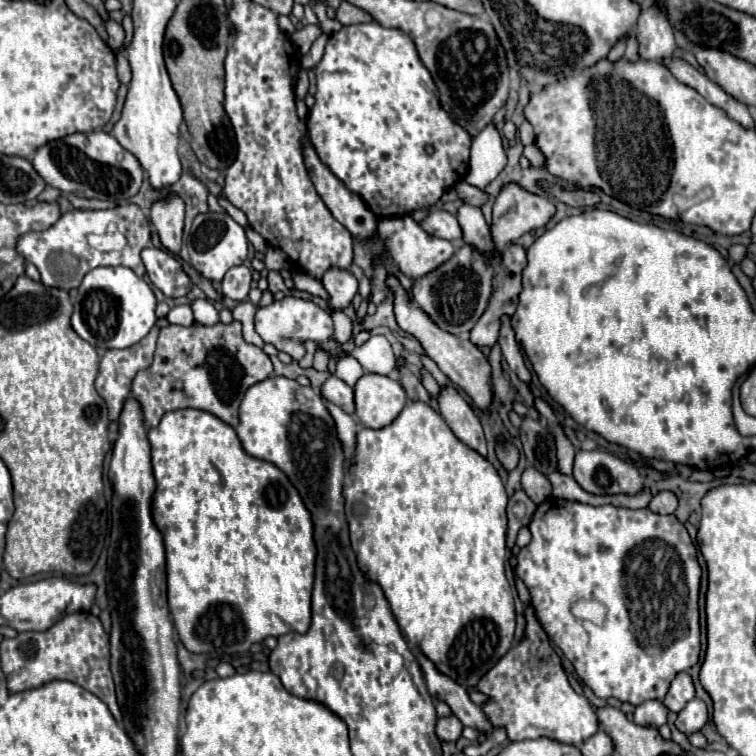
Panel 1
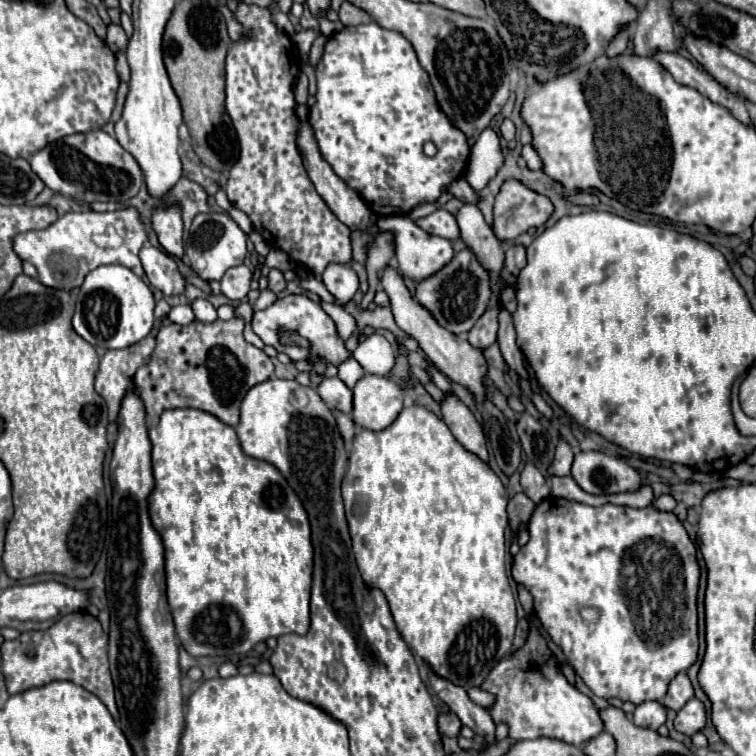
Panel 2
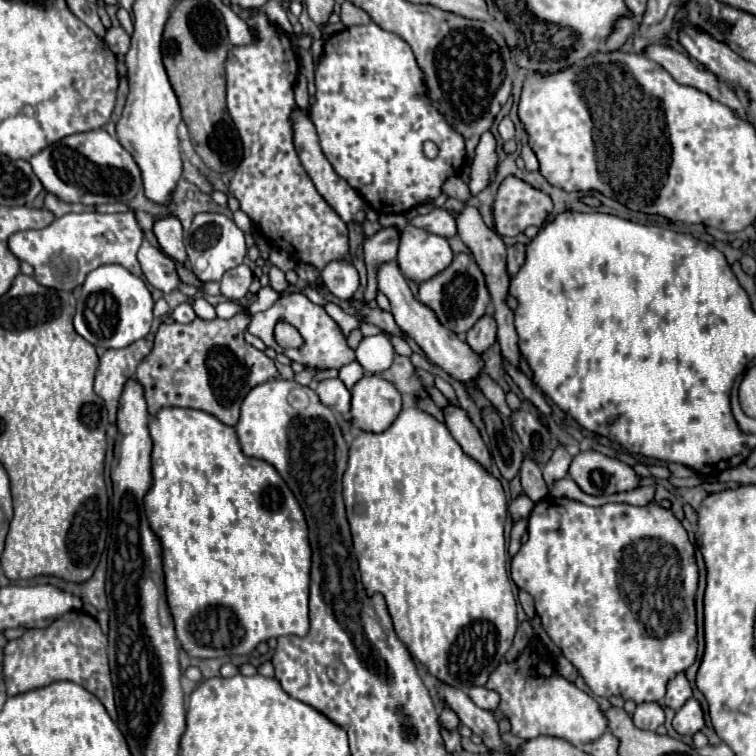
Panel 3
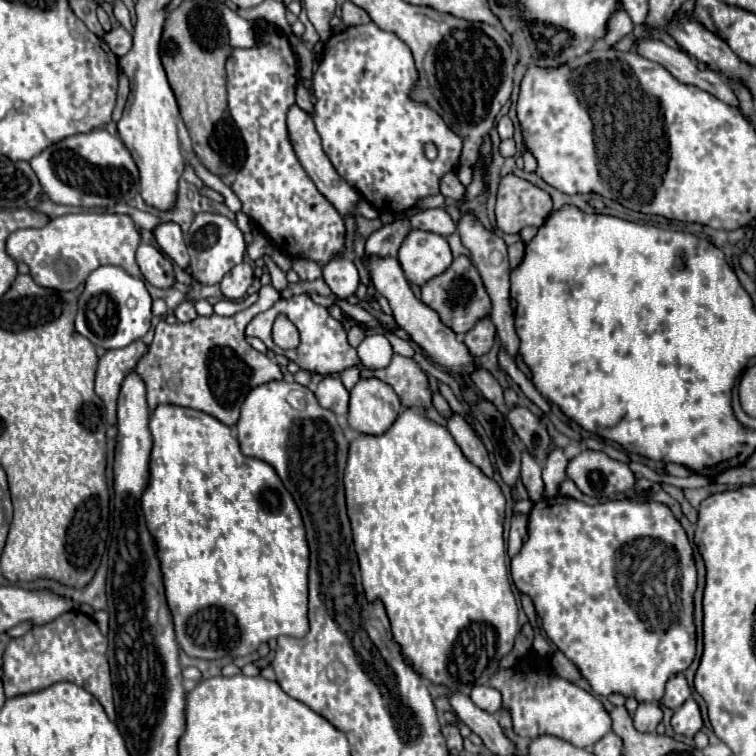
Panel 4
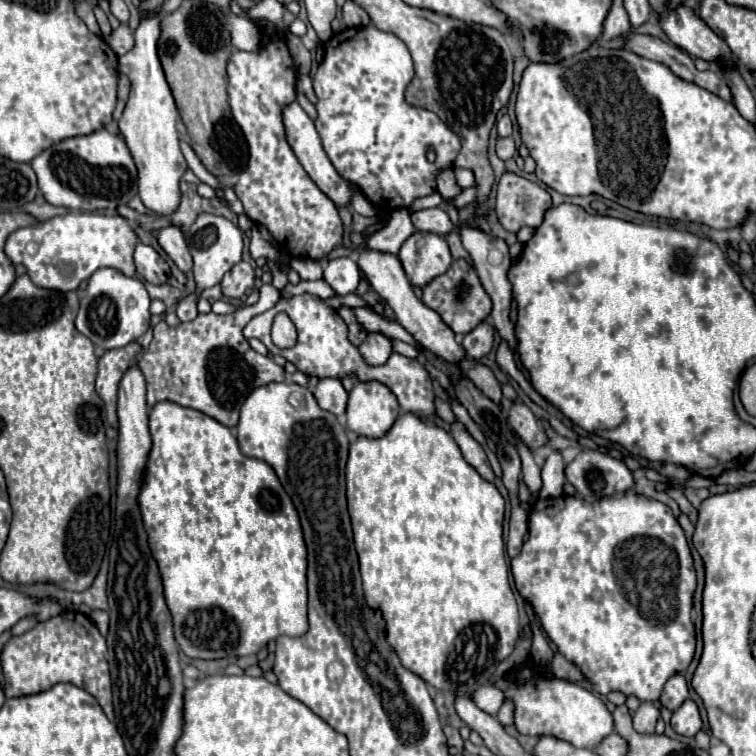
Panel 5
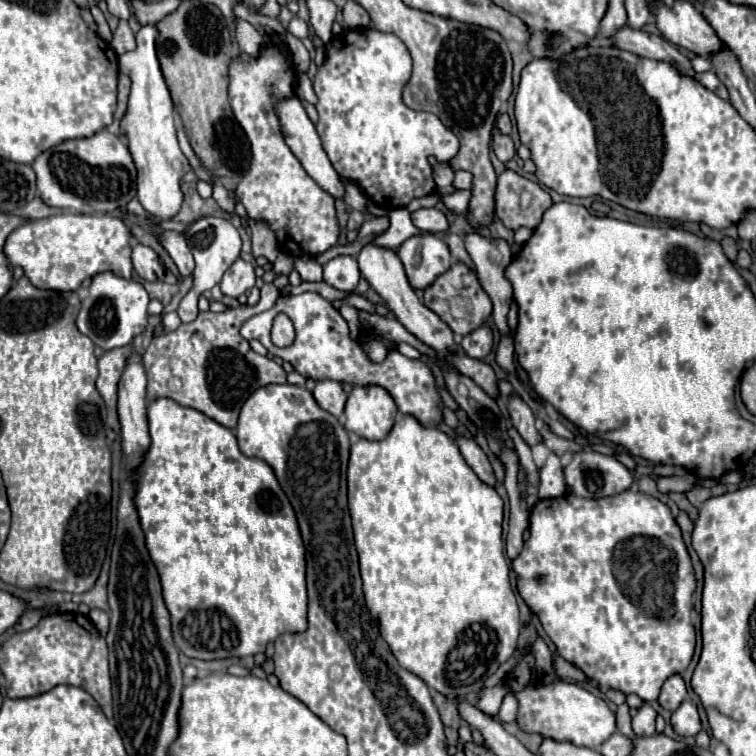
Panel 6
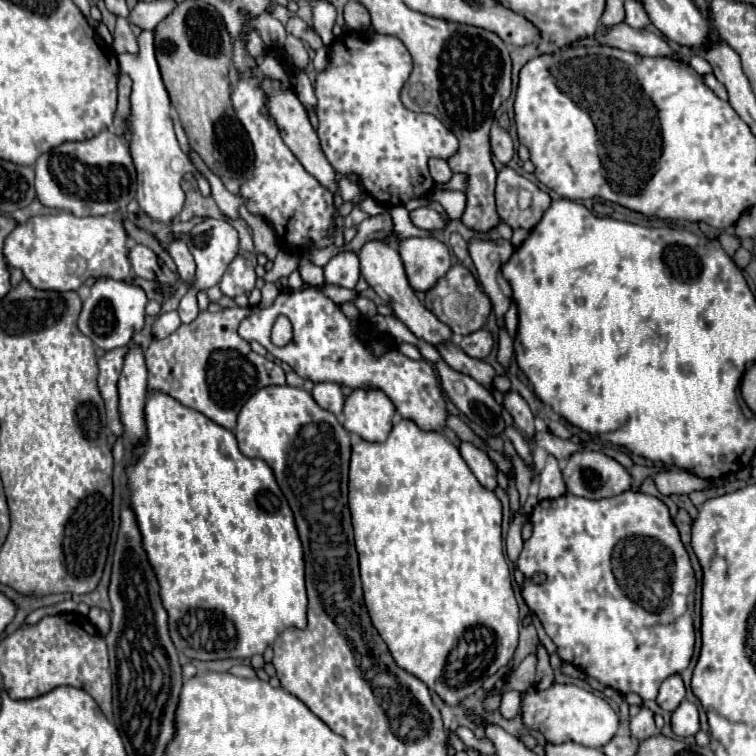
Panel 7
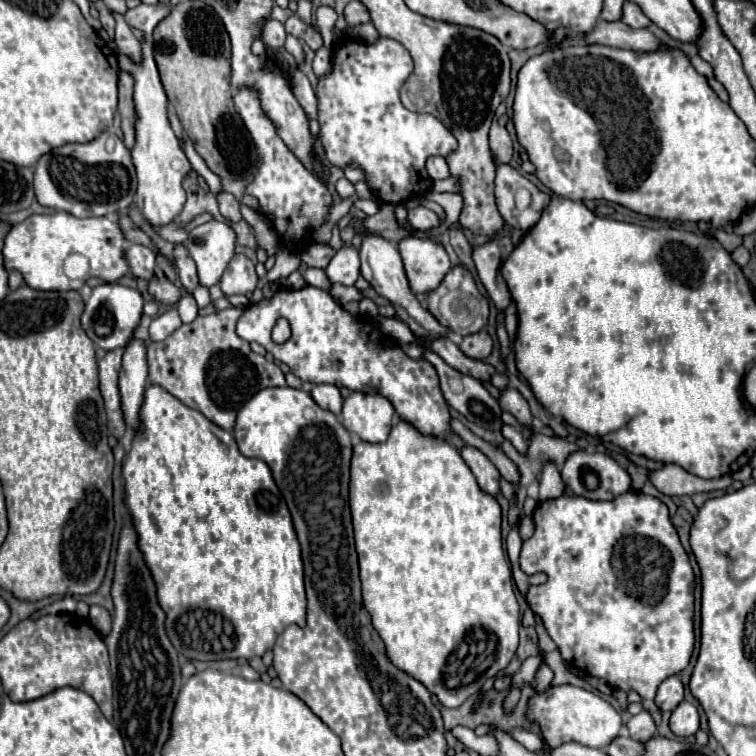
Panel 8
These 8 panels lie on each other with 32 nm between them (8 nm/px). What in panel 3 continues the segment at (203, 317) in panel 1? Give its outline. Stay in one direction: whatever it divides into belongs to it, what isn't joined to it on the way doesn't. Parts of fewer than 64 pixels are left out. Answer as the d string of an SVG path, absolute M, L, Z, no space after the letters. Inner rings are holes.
M196 298L196 300L192 302L192 308L194 308L196 316L202 318L202 320L214 320L214 318L216 318L214 306L212 306L210 302L206 302L204 298Z

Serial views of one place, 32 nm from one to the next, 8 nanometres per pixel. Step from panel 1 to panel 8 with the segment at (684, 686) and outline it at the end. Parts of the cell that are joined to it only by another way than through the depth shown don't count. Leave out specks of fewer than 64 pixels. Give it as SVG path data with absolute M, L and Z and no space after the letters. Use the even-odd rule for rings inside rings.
M670 676L660 684L658 696L656 696L656 704L660 710L672 712L682 700L684 700L684 686L678 676Z

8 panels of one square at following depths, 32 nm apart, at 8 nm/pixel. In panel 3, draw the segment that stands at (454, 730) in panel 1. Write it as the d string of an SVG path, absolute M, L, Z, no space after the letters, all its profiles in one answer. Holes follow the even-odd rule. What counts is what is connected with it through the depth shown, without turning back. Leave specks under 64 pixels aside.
M444 709L440 715L440 726L446 728L448 732L452 732L452 730L458 730L460 720L451 709Z

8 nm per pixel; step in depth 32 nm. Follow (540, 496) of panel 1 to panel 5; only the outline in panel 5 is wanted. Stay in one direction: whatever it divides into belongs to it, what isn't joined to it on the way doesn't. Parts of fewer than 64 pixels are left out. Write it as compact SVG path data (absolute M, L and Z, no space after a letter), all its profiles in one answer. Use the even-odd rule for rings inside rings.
M524 444L518 446L520 450L520 458L522 458L522 480L528 486L530 494L534 498L538 498L540 488L542 488L542 478L540 478L540 466L534 462L532 454L528 452L528 448L524 448Z

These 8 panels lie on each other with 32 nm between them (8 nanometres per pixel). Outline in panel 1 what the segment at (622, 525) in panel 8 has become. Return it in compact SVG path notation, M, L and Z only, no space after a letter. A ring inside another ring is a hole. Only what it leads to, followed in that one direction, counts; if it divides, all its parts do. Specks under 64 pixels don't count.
M548 498L544 500L530 522L530 532L532 532L532 540L528 546L520 548L518 552L518 566L516 566L516 574L522 578L522 582L526 584L528 592L530 592L530 600L532 606L536 608L536 616L540 620L540 624L544 626L546 634L550 636L550 640L560 646L560 650L564 652L564 656L572 662L572 666L576 664L576 674L582 678L582 682L586 682L586 686L592 688L592 692L598 698L618 698L620 702L630 702L634 706L646 702L646 700L662 700L670 688L670 682L674 680L676 674L690 670L700 656L700 614L698 614L698 592L700 592L700 574L702 568L696 560L696 548L688 536L688 530L684 528L682 522L678 522L676 516L660 516L650 512L648 508L642 510L628 510L628 508L616 508L616 506L590 506L590 504L582 504L582 502L570 502L570 500L560 500L560 498ZM576 596L592 596L598 598L600 602L604 602L608 606L608 616L606 622L602 626L596 626L588 620L580 620L574 618L570 614L570 602Z

